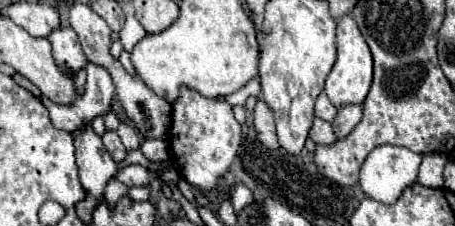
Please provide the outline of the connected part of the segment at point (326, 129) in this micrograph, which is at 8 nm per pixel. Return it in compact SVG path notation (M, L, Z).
M314 118L314 126L310 130L310 138L316 144L324 144L324 146L330 146L330 144L334 144L338 140L334 130L332 130L332 124L326 122L326 120L320 120L320 118Z

